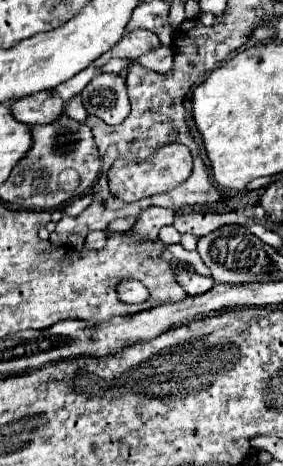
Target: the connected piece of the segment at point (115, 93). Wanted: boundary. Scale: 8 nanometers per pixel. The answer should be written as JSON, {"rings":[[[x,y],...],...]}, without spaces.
{"rings":[[[100,73],[80,93],[82,103],[90,115],[100,117],[108,125],[118,125],[130,113],[126,83],[122,75]]]}

